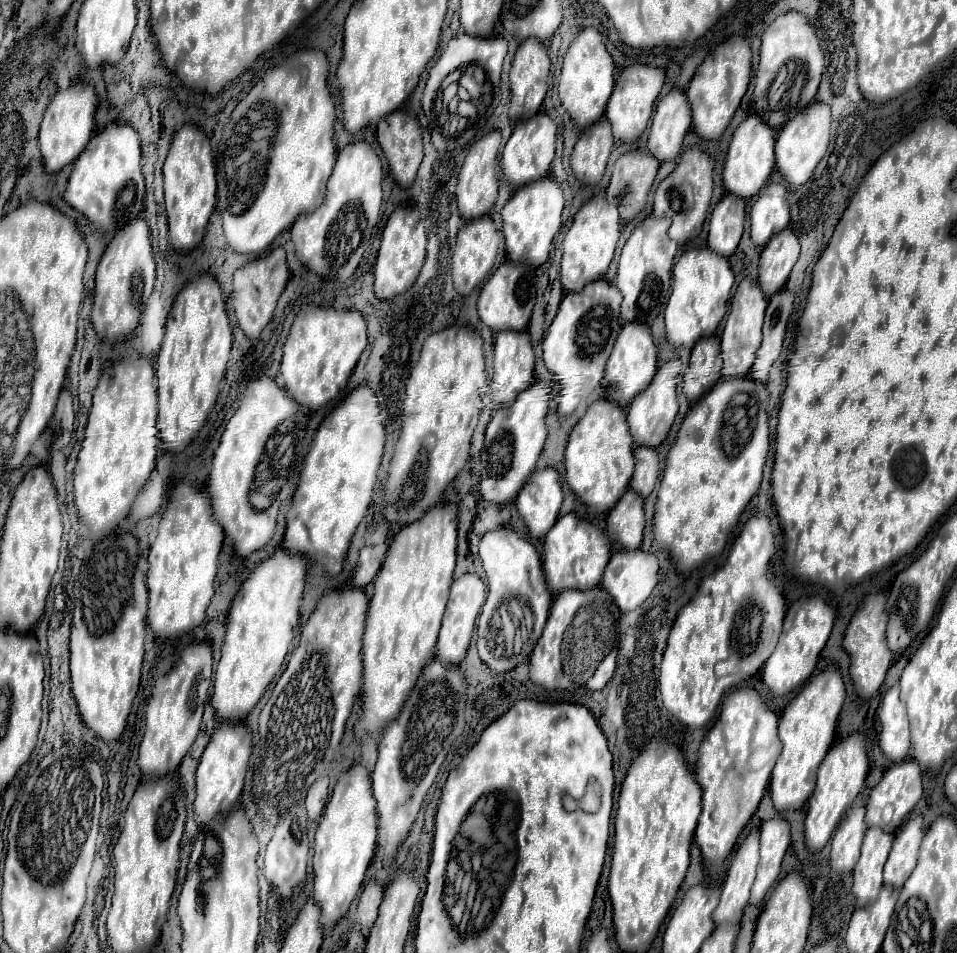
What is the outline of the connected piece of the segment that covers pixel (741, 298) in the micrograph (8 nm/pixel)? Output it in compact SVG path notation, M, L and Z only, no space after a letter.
M743 279L731 299L731 311L725 319L721 335L721 357L723 357L723 377L745 377L755 361L755 353L761 347L761 327L767 309L767 297L757 281Z

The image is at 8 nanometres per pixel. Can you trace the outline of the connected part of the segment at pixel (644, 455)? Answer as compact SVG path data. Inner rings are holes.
M637 447L635 449L635 473L631 477L631 489L639 491L639 495L647 497L659 477L659 455L653 447Z

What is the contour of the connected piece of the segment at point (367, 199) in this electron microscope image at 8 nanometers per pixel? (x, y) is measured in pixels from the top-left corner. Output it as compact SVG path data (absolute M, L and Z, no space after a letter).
M355 141L343 147L329 177L323 203L313 213L299 215L291 227L297 259L321 277L333 277L339 281L349 279L365 253L379 217L383 197L381 181L381 161L367 141Z

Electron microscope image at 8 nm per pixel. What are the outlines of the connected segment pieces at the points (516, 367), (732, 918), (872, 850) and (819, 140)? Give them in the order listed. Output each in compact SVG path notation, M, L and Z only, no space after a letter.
M499 331L495 337L495 367L493 367L493 401L501 405L511 405L515 397L525 391L535 379L533 379L533 365L535 365L535 353L531 347L531 339L527 331Z
M751 829L739 843L735 857L727 869L719 907L715 909L715 923L739 923L743 907L749 901L749 891L759 863L759 829Z
M869 827L863 837L861 857L853 869L853 895L859 901L857 907L875 901L883 885L883 867L893 845L893 833L885 833L879 827Z
M813 103L803 109L797 117L783 125L777 143L775 143L775 161L781 175L789 181L789 185L799 187L809 181L813 169L823 159L829 145L829 129L831 129L831 111L823 103Z

